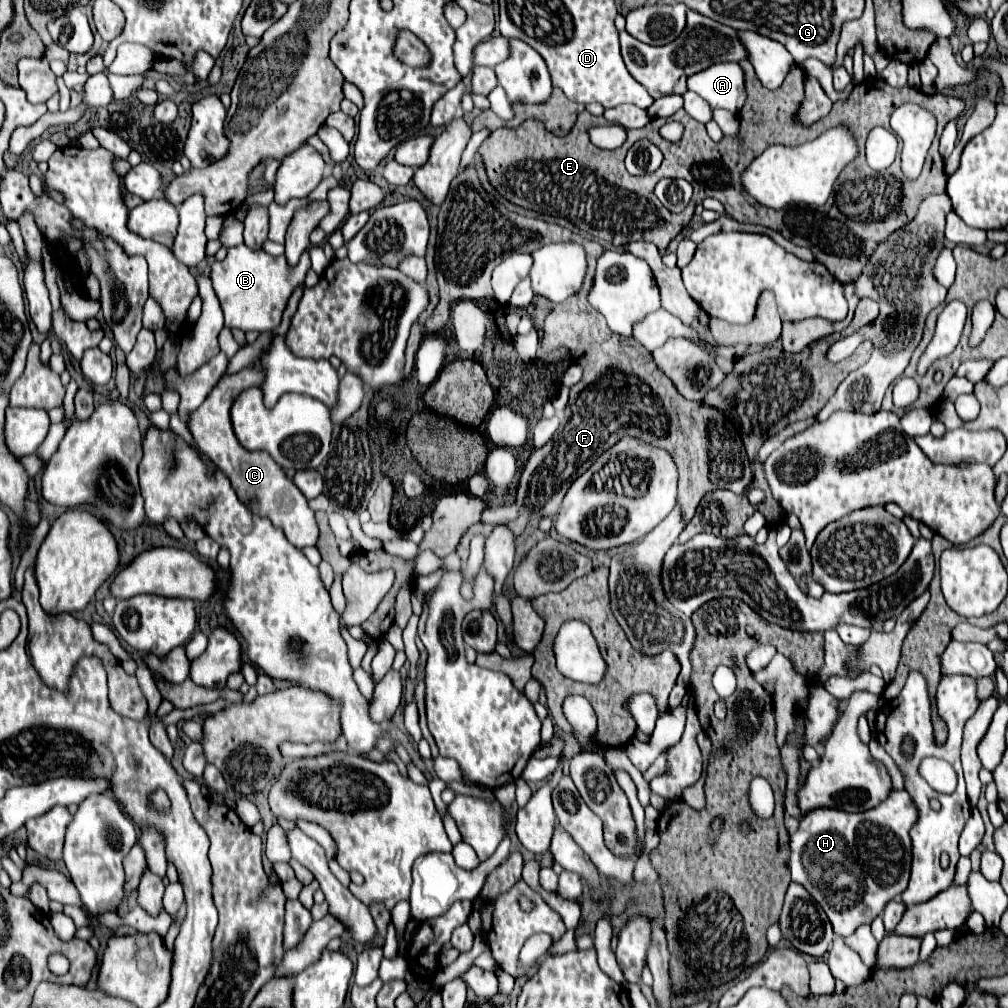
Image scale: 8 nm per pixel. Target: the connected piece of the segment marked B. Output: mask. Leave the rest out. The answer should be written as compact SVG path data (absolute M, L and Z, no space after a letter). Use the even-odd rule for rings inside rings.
M244 243L228 248L226 258L216 261L209 275L226 318L226 328L240 328L244 332L270 332L278 328L288 298L304 282L308 270L308 252L300 256L300 262L296 266L290 266L286 262L286 256L270 256L264 250L252 250Z

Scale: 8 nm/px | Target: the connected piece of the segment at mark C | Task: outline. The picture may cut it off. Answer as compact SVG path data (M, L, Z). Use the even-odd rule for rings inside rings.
M244 368L234 374L224 374L222 380L212 388L212 392L206 396L204 404L188 416L188 430L192 432L198 448L218 464L230 478L234 490L238 492L242 502L248 502L254 512L260 516L268 516L274 526L282 528L286 538L298 548L316 546L318 542L318 524L314 518L314 510L308 506L308 500L304 494L294 486L292 480L286 478L282 468L266 454L266 452L248 452L240 446L240 442L234 436L232 422L230 422L230 406L242 390L250 386L258 386L262 382L262 372L256 368Z

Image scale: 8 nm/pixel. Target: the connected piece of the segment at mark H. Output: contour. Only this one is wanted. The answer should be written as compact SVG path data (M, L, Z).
M892 790L888 800L860 814L816 808L800 820L798 830L790 835L791 881L804 886L822 906L836 934L846 938L860 924L870 924L892 898L904 892L912 862L908 830L914 822L916 808L906 790Z

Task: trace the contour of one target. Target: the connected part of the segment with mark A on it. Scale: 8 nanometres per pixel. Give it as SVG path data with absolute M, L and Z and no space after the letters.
M736 62L712 64L688 76L688 90L702 96L712 108L724 108L732 114L736 114L746 100L744 72Z

